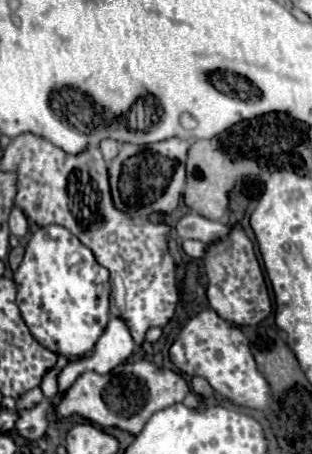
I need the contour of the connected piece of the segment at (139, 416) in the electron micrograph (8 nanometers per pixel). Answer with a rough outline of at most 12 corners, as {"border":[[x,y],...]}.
{"border":[[147,360],[83,372],[57,414],[139,434],[189,386]]}

